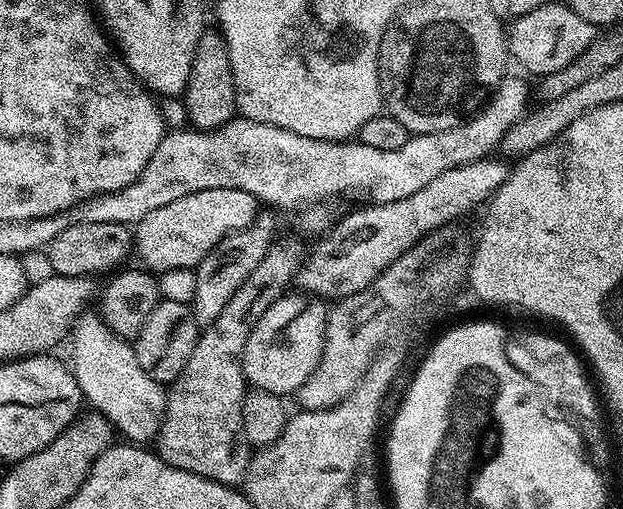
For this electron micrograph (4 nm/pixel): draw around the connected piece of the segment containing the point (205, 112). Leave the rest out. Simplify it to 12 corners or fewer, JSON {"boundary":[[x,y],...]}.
{"boundary":[[205,28],[182,94],[187,124],[217,129],[237,116],[230,51]]}

